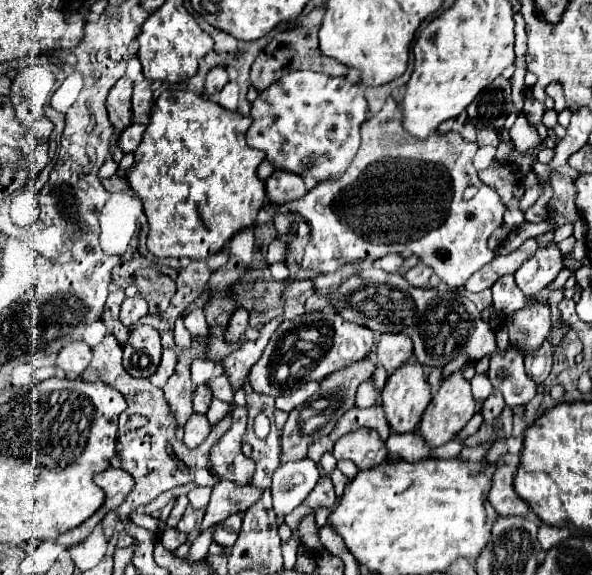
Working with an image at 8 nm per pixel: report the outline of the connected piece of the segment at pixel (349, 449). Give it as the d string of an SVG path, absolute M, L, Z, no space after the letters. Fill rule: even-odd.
M358 429L350 435L340 437L332 453L336 459L354 461L360 469L370 469L388 457L386 443L374 429Z

